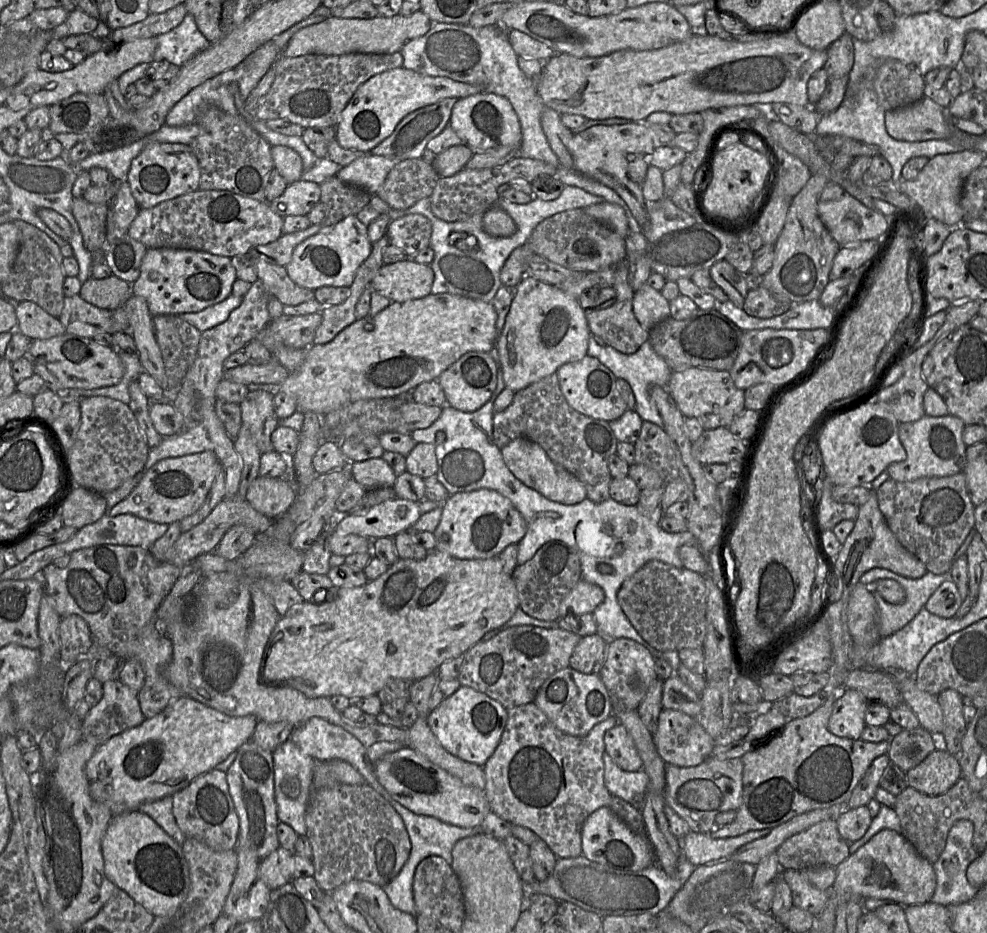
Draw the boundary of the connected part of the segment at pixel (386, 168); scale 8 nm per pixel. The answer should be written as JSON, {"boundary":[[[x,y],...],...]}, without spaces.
{"boundary":[[[366,153],[342,167],[336,177],[345,183],[367,190],[375,195],[384,183],[388,173],[398,164],[398,161]]]}

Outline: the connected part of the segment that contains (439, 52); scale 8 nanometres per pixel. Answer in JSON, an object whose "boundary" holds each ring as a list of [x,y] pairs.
{"boundary":[[[431,21],[430,30],[423,36],[407,42],[399,51],[403,56],[403,67],[433,77],[447,77],[452,80],[479,86],[485,92],[505,97],[512,104],[521,126],[522,141],[520,157],[543,161],[553,167],[559,167],[559,161],[552,151],[541,126],[541,114],[545,108],[539,97],[535,81],[529,79],[518,65],[518,56],[514,52],[506,29],[501,24],[474,28],[468,24],[439,23]]]}

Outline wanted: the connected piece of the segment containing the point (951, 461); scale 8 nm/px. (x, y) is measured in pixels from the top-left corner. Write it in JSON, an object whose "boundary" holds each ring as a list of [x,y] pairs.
{"boundary":[[[951,414],[934,417],[924,415],[917,421],[900,423],[899,439],[906,450],[904,461],[890,464],[886,471],[891,479],[905,482],[923,477],[944,477],[962,472],[966,464],[966,448],[962,434],[965,423]]]}

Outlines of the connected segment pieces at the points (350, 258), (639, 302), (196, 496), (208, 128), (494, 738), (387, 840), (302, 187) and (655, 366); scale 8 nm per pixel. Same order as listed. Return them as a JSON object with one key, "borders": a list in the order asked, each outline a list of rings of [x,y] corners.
{"borders":[[[[350,215],[333,226],[305,239],[293,251],[291,262],[285,266],[290,279],[300,287],[312,291],[323,286],[350,287],[360,265],[369,257],[372,243],[368,238],[368,228],[356,215]]],[[[646,283],[634,292],[632,309],[637,321],[646,331],[670,317],[670,302]]],[[[213,451],[162,459],[146,472],[125,499],[107,510],[105,515],[114,517],[120,514],[132,514],[167,525],[179,522],[202,506],[221,468],[222,465]]],[[[215,106],[205,107],[193,124],[199,127],[199,135],[190,143],[199,162],[199,190],[228,190],[267,202],[265,189],[274,170],[272,146],[240,117]]],[[[463,685],[427,715],[433,734],[449,753],[482,767],[499,744],[507,719],[508,711],[501,703]]],[[[312,783],[305,822],[313,850],[313,877],[326,893],[354,880],[384,887],[396,878],[411,853],[412,844],[402,817],[367,784],[338,783],[313,790]]],[[[298,180],[289,184],[283,194],[272,200],[271,209],[283,218],[287,215],[307,216],[311,209],[320,201],[320,185]]],[[[590,335],[588,341],[587,355],[597,358],[604,366],[606,366],[616,378],[620,378],[628,382],[635,396],[634,411],[639,414],[643,421],[649,421],[661,428],[664,428],[664,422],[651,399],[649,391],[652,386],[668,387],[668,382],[673,373],[665,360],[660,357],[652,348],[650,341],[644,342],[634,354],[623,354],[612,347],[599,345],[596,338]]]]}

